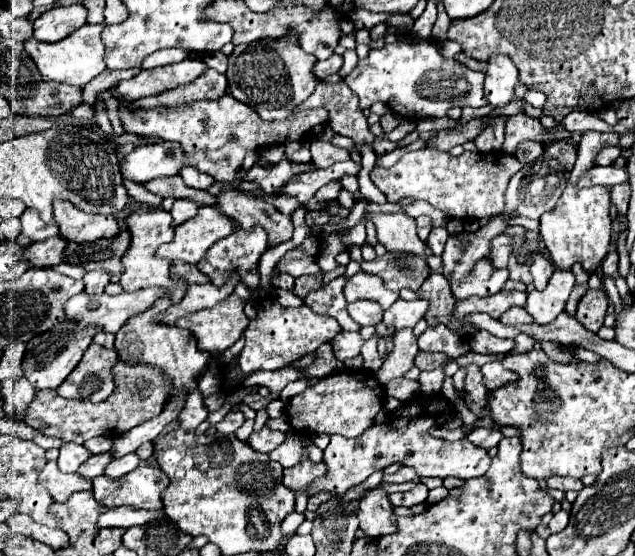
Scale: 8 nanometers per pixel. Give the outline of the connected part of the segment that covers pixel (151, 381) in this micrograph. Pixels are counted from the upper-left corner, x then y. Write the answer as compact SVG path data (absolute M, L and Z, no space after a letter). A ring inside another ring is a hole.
M122 360L114 366L114 380L116 390L110 394L108 400L92 404L82 400L66 400L54 390L40 390L36 392L34 406L30 406L30 414L26 414L26 424L38 430L44 436L60 438L62 442L74 442L84 444L86 440L94 436L120 436L126 430L158 416L162 412L162 394L164 384L154 370L142 370L142 366L126 366Z

